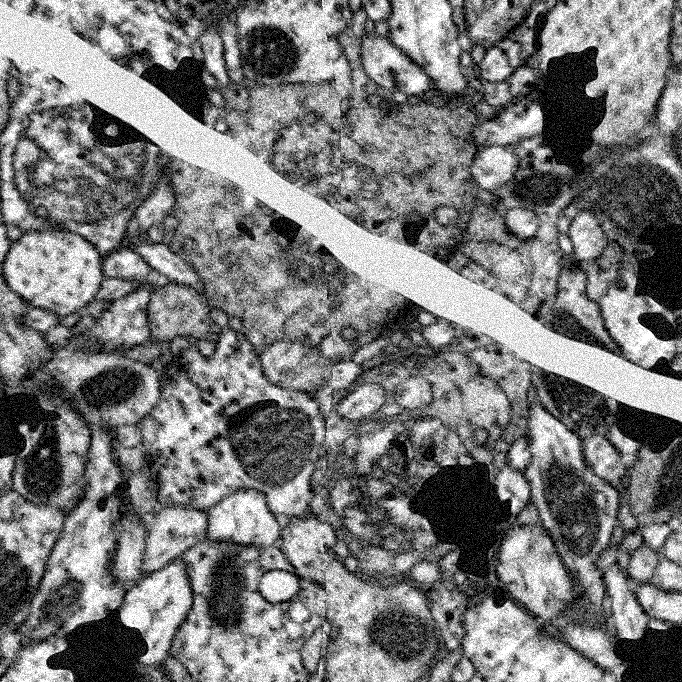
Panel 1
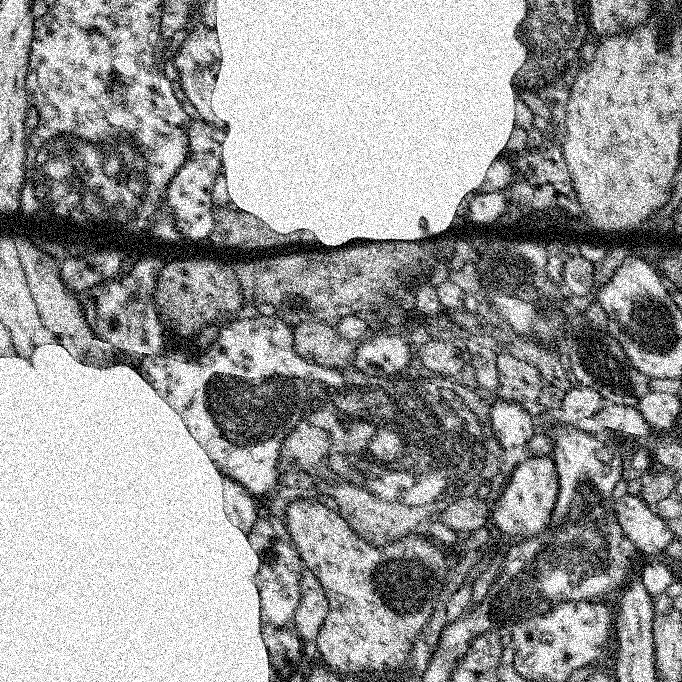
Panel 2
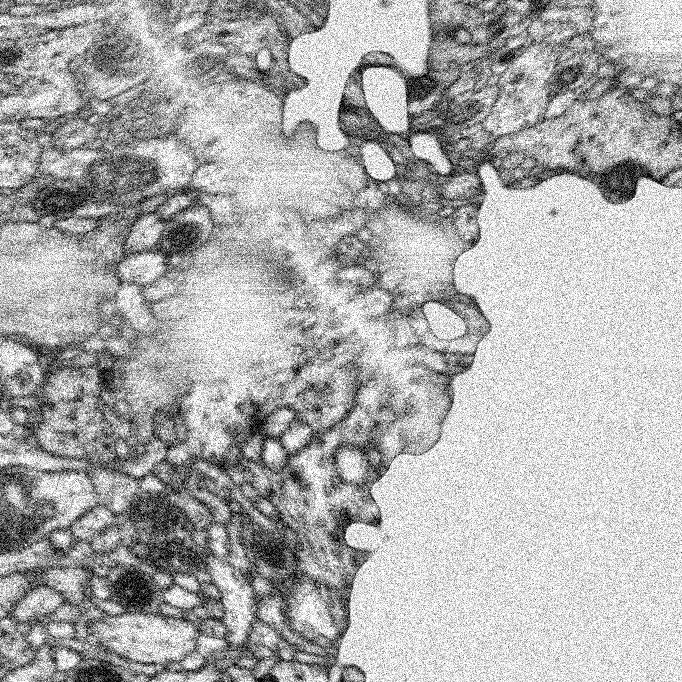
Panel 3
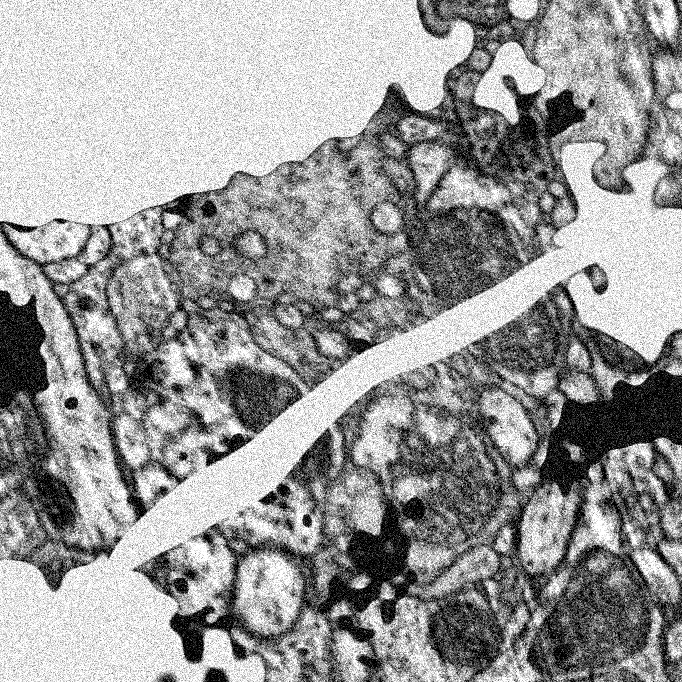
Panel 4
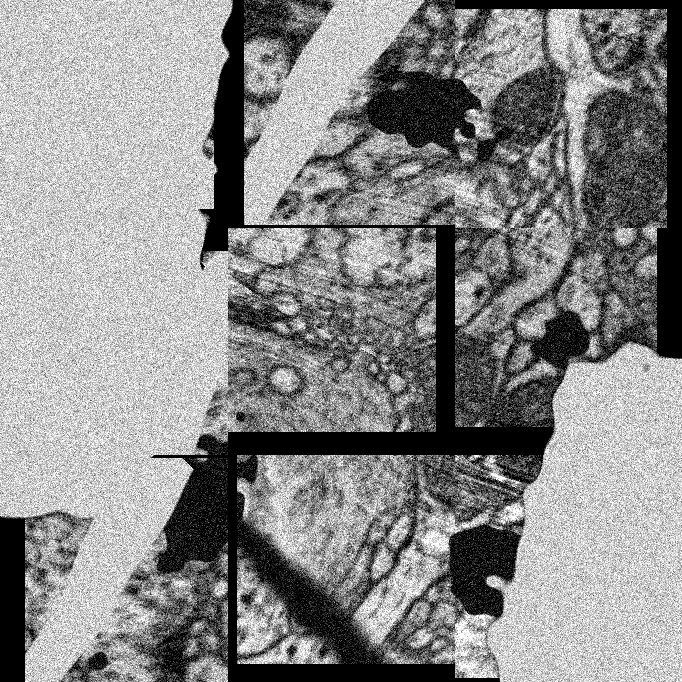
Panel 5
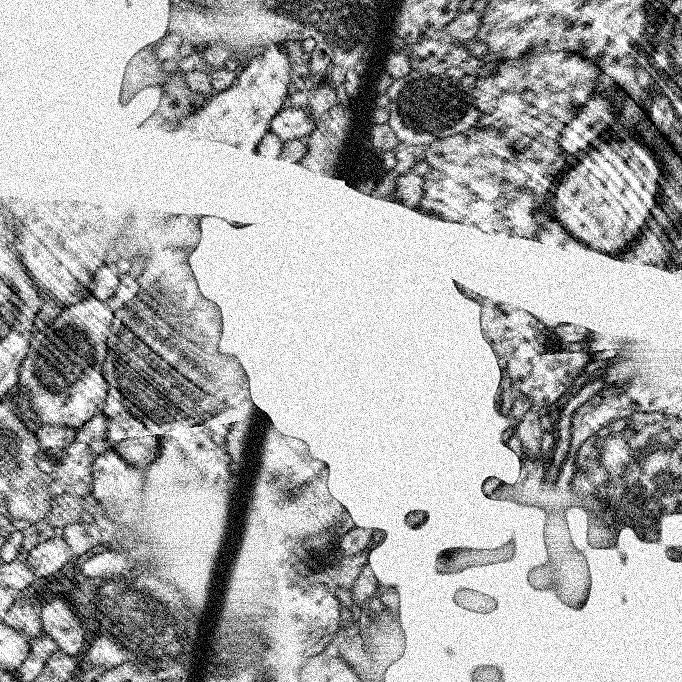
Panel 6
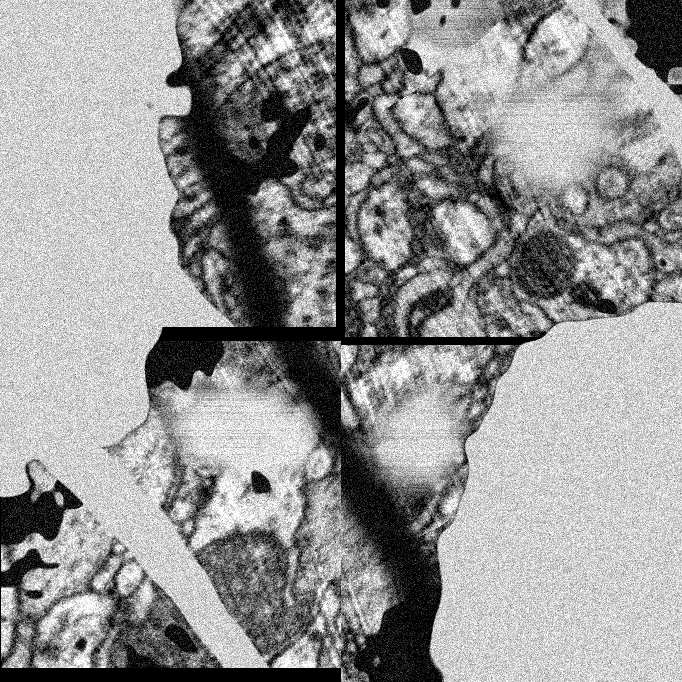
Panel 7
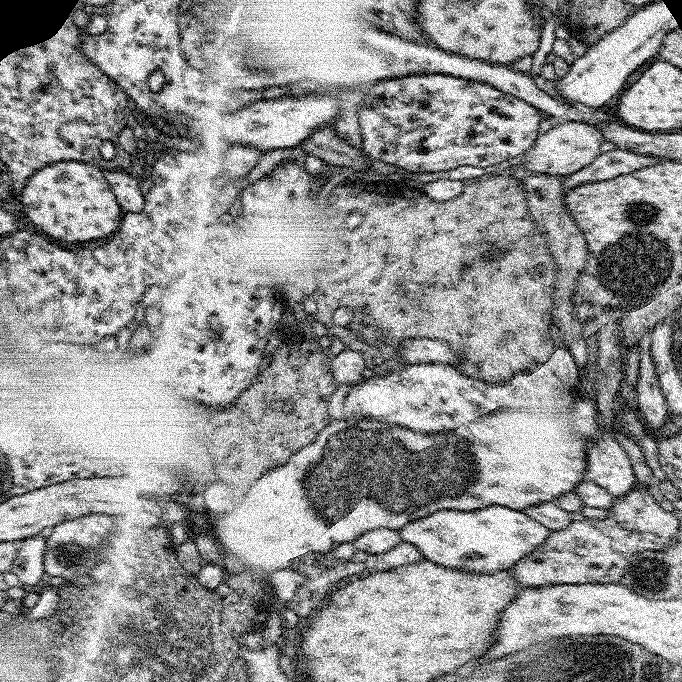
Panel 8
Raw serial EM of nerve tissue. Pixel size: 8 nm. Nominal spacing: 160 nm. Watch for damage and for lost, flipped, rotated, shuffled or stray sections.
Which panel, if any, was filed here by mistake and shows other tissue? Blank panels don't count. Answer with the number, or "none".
3

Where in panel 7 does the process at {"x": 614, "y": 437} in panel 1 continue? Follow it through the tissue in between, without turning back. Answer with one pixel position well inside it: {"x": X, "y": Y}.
{"x": 418, "y": 112}

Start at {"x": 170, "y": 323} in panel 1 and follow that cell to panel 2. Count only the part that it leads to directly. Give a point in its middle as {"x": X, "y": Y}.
{"x": 200, "y": 289}

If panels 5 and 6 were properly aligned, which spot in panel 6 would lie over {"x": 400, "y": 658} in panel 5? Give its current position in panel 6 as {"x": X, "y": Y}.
{"x": 223, "y": 35}

